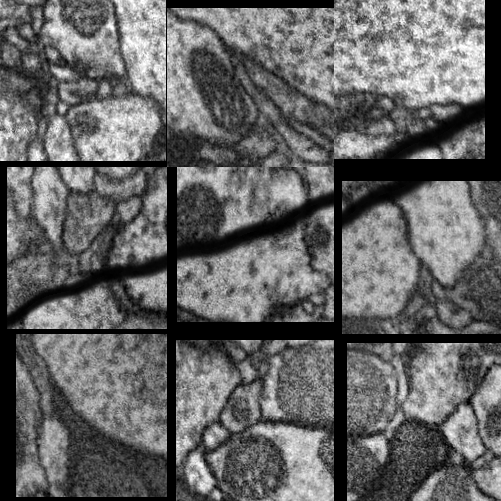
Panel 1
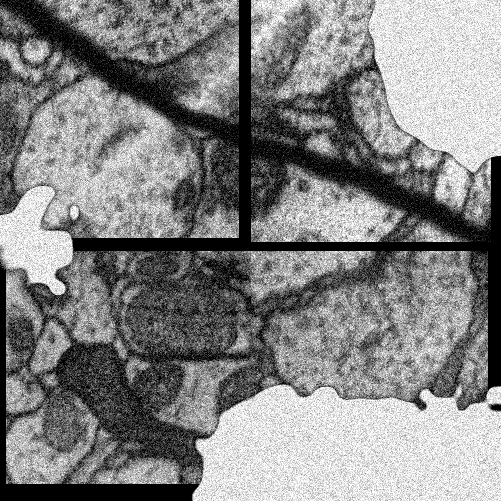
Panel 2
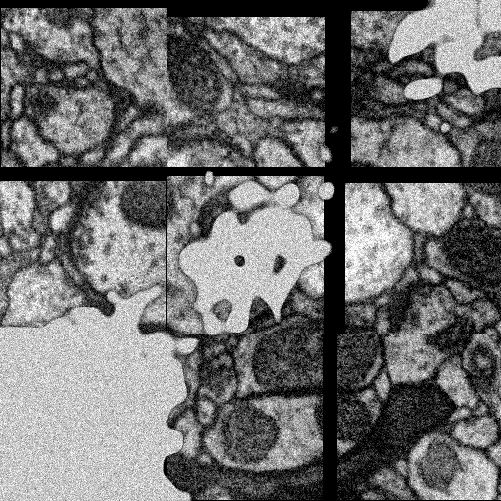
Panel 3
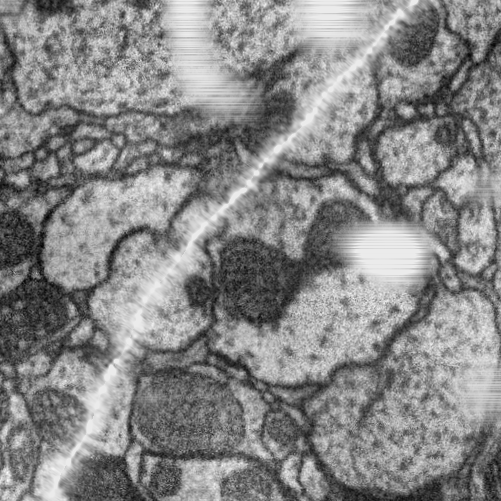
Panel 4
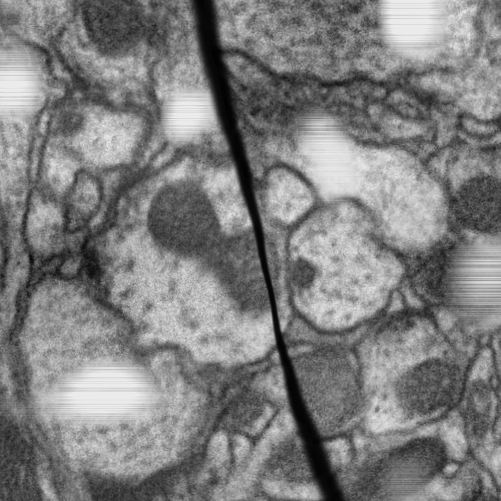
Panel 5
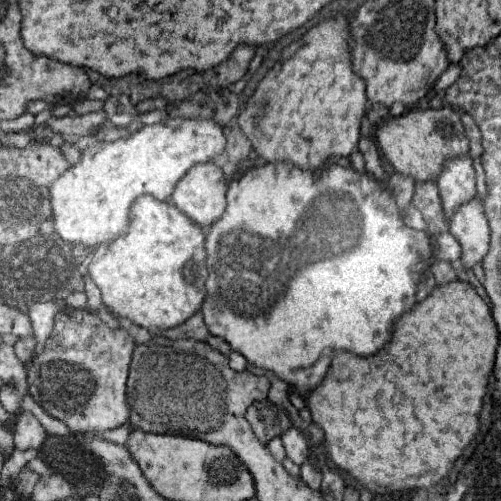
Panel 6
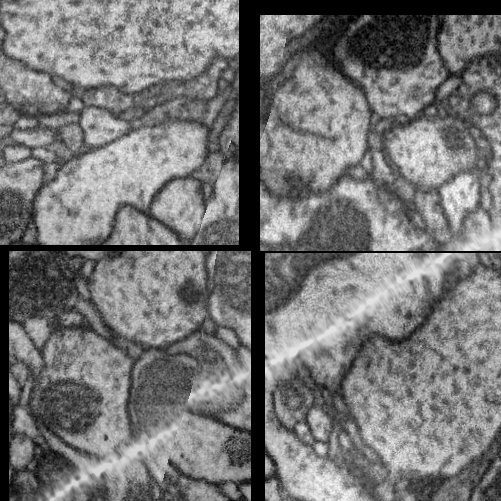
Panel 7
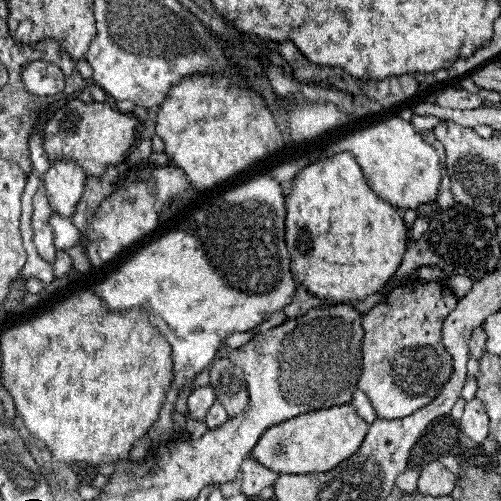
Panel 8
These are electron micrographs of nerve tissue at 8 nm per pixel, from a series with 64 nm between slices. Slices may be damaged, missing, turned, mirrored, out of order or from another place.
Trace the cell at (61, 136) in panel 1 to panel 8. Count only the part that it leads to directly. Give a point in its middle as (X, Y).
(63, 183)

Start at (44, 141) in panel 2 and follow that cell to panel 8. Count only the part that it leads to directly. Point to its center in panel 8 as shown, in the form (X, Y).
(403, 169)

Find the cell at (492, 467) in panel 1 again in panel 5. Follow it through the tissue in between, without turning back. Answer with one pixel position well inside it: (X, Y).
(450, 491)

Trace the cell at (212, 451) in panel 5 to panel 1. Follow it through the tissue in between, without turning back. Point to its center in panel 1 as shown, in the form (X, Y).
(199, 479)

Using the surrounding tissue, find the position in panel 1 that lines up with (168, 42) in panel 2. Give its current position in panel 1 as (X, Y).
(325, 87)

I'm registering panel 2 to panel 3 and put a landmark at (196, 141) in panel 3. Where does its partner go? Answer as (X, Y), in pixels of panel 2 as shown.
(263, 131)

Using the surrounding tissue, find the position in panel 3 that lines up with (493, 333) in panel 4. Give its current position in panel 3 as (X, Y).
(7, 314)

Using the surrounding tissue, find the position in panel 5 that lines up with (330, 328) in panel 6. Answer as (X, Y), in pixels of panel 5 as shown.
(177, 326)

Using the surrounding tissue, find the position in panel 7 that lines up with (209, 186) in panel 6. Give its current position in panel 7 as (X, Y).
(185, 199)

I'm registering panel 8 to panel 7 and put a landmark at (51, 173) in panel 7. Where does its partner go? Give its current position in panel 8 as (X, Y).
(431, 135)

